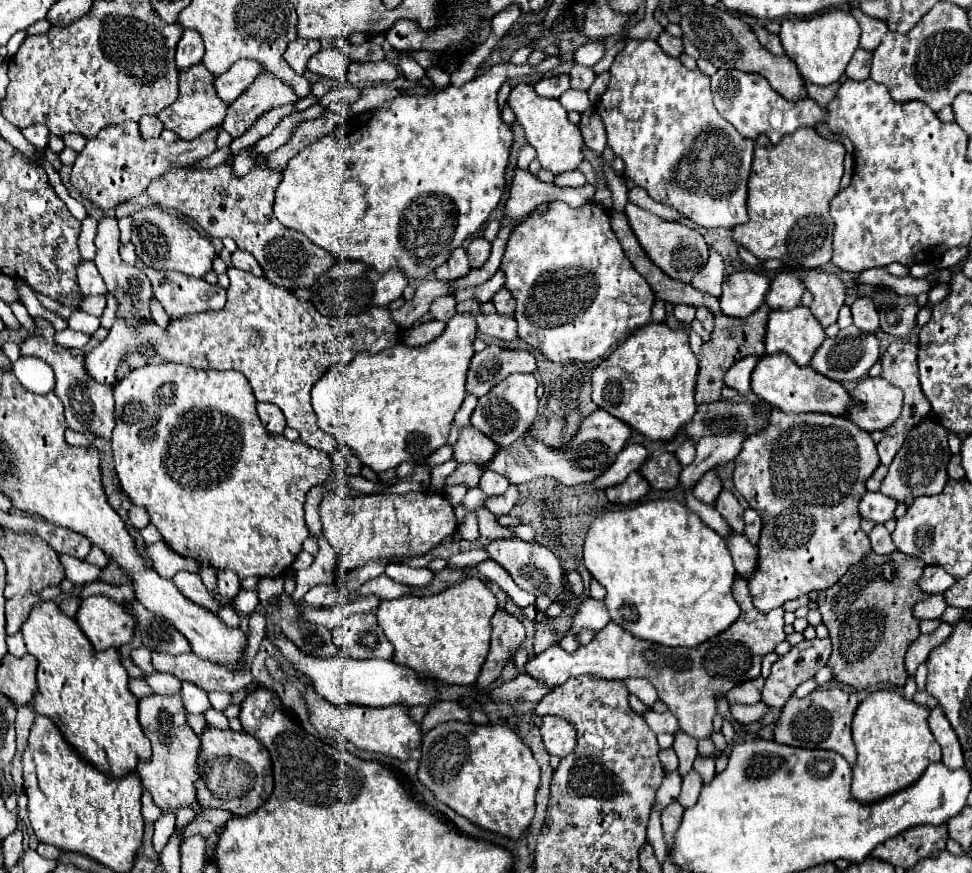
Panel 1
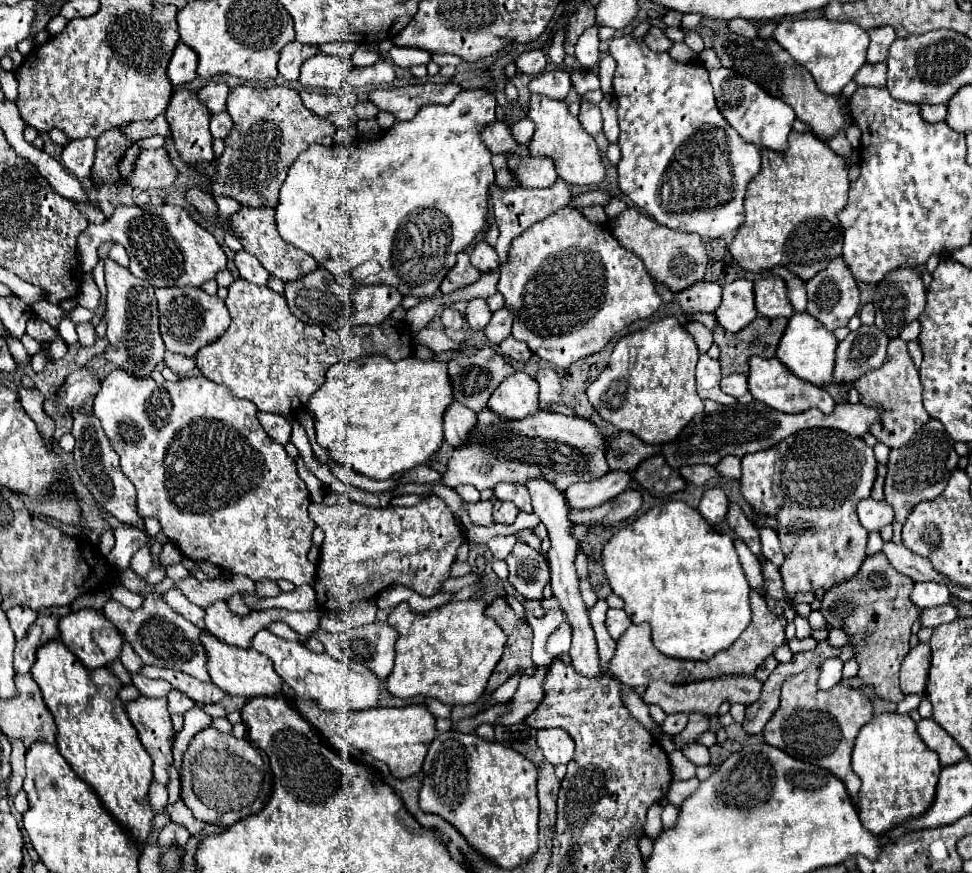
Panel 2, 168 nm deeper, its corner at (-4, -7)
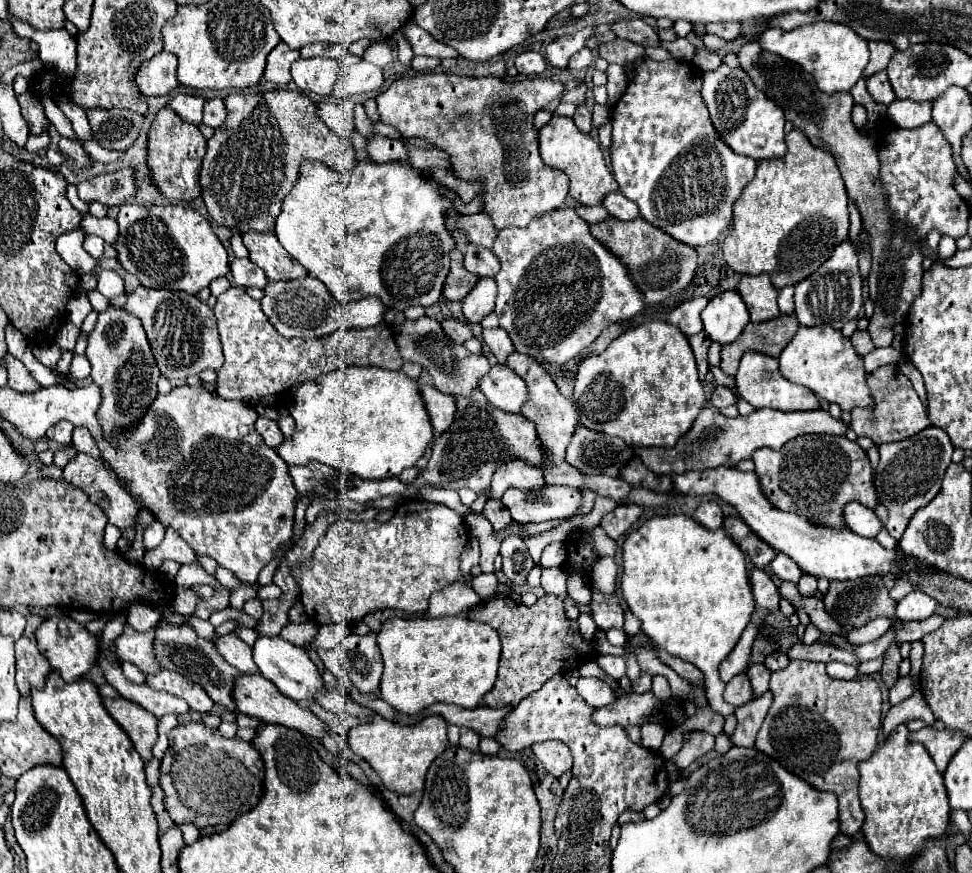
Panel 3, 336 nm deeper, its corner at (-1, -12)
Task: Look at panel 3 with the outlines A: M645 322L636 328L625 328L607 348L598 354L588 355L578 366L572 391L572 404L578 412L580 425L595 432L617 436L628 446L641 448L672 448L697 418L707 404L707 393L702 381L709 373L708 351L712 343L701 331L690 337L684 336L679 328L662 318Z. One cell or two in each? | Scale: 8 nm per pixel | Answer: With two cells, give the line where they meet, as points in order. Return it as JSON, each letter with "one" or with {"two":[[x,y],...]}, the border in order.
{"A":{"two":[[688,337],[688,343],[695,359],[697,374],[702,380]]}}

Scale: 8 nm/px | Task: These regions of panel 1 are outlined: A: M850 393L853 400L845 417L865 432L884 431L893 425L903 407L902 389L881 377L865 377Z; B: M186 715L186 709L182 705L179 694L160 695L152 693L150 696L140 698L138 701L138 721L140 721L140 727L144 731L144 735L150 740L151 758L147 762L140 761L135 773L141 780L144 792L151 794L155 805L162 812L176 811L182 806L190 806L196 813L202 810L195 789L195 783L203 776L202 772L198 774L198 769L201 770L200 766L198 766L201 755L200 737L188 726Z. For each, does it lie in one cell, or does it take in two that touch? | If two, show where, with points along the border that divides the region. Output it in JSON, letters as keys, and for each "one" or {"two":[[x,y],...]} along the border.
{"A":"one","B":"one"}

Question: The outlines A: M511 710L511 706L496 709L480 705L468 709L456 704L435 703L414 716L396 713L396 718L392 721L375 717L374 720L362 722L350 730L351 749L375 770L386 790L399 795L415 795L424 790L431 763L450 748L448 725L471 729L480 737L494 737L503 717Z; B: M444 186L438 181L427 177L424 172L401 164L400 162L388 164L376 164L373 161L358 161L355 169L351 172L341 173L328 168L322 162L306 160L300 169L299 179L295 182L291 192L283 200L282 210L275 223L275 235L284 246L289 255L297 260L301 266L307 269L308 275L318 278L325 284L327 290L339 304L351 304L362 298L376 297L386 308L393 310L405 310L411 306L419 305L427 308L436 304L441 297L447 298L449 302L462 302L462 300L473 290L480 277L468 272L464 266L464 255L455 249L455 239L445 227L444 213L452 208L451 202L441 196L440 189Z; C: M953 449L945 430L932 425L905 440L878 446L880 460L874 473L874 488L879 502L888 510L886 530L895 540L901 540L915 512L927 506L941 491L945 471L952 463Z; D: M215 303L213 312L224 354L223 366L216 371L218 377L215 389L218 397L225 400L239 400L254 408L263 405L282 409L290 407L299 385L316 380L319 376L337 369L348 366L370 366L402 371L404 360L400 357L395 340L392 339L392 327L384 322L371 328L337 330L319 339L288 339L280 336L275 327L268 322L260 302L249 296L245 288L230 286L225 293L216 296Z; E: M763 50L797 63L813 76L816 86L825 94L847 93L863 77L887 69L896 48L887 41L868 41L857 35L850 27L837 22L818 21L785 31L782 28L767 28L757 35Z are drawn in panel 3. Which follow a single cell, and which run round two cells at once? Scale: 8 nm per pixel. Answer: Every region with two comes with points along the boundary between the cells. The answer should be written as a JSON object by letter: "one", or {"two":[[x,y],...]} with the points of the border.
{"A":{"two":[[392,721],[401,725],[413,725],[425,717],[437,714],[447,725]]},"B":{"two":[[454,249],[448,254],[449,271],[443,283],[442,295]]},"C":"one","D":"one","E":{"two":[[868,41],[868,64],[862,72],[862,76]]}}

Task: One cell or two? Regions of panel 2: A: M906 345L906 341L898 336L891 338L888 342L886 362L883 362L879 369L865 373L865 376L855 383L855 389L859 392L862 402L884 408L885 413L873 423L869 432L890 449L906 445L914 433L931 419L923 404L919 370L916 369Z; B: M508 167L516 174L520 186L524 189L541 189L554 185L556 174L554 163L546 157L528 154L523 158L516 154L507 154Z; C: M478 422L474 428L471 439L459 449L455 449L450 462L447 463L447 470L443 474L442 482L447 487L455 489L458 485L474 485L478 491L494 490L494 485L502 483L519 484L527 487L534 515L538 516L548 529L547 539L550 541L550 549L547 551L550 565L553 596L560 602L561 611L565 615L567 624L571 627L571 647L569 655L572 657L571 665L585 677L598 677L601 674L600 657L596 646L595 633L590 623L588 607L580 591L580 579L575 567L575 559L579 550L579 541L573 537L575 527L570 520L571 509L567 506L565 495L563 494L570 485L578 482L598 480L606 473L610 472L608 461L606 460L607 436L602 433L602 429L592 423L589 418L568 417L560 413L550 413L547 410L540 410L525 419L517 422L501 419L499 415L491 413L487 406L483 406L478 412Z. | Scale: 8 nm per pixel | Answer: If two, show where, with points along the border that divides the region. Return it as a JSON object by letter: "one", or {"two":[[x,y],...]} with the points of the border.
{"A":"one","B":"one","C":{"two":[[525,486],[532,479],[544,479],[562,494]]}}

